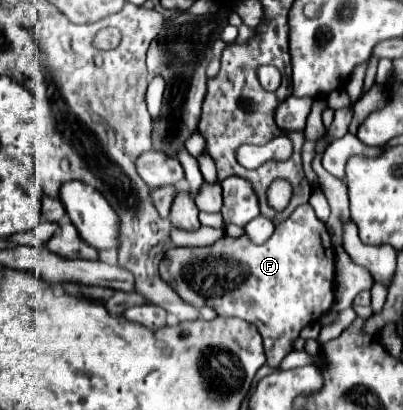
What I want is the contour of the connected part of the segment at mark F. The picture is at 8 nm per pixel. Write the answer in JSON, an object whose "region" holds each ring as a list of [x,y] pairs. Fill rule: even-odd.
{"region":[[[311,205],[297,207],[289,219],[275,227],[273,235],[263,245],[253,245],[245,235],[239,239],[223,237],[211,247],[175,247],[161,261],[161,277],[189,301],[193,307],[211,307],[221,317],[239,317],[253,323],[263,341],[267,353],[267,365],[279,367],[281,359],[293,349],[291,341],[299,337],[299,331],[317,321],[335,303],[333,279],[335,279],[335,253],[331,237],[323,221],[315,219]]]}

